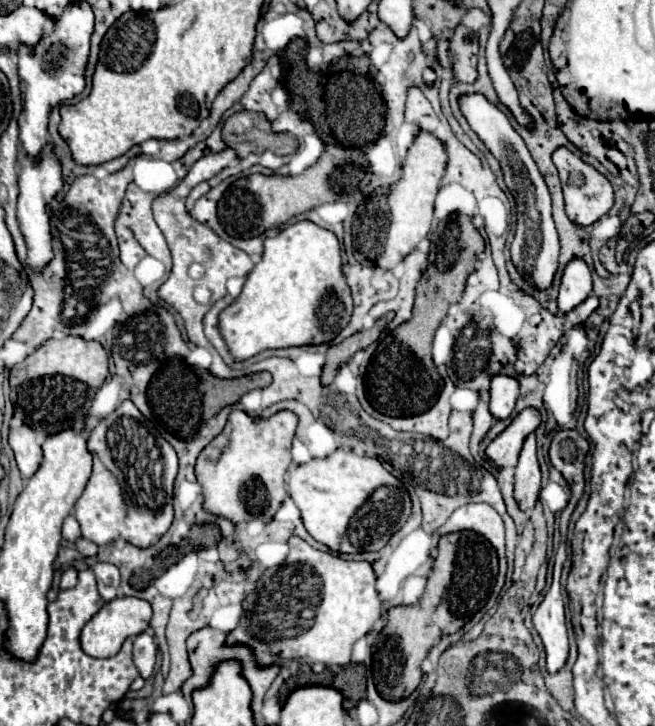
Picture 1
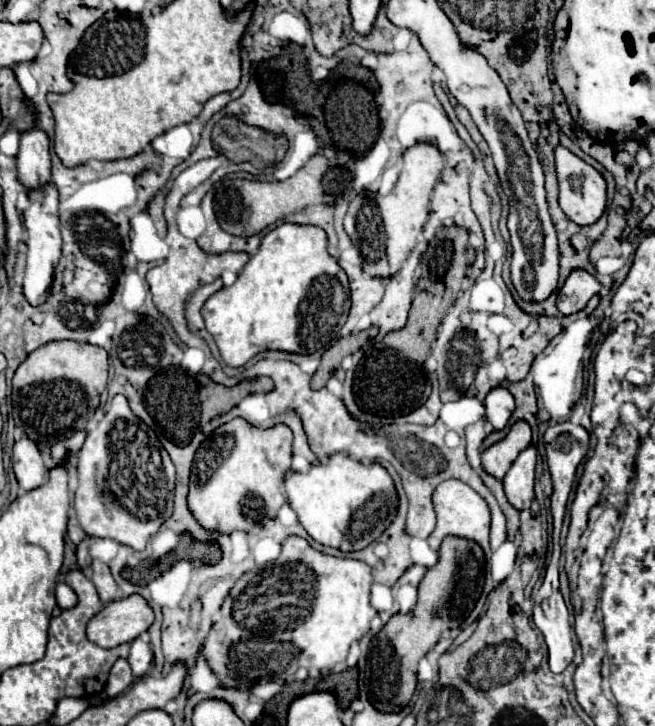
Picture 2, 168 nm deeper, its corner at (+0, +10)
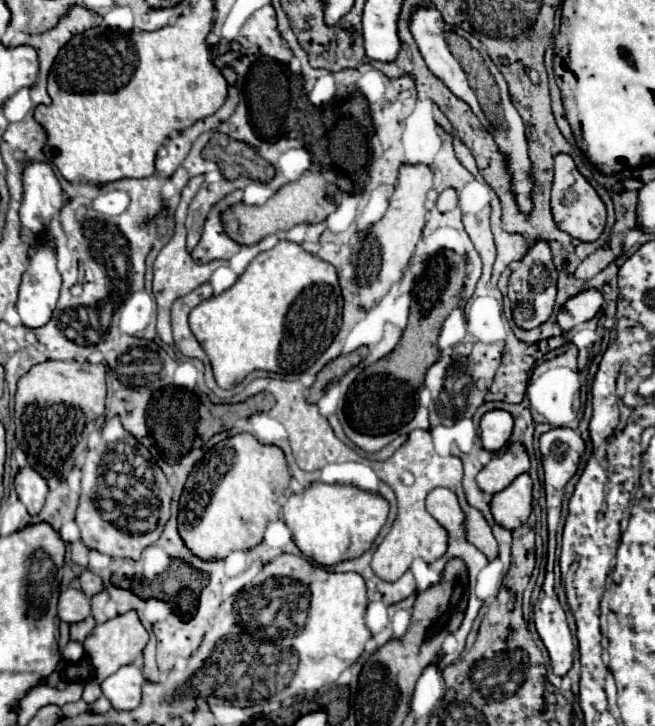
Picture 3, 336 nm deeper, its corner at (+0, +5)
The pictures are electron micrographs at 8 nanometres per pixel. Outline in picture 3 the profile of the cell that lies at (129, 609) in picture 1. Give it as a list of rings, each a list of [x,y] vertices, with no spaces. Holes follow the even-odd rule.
[[[124,613],[124,615],[118,615],[110,621],[102,623],[102,625],[96,625],[94,631],[84,641],[86,655],[94,667],[94,675],[90,677],[90,683],[100,685],[106,677],[116,673],[120,667],[134,663],[138,659],[138,655],[144,651],[146,643],[148,643],[148,633],[142,627],[142,623],[138,621],[136,613]]]

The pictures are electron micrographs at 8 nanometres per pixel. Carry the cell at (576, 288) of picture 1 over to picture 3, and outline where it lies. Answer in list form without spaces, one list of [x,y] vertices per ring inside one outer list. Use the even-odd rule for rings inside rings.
[[[588,289],[582,291],[578,295],[574,295],[570,301],[566,301],[566,305],[560,309],[558,313],[558,325],[562,327],[562,331],[570,331],[572,327],[590,321],[602,305],[602,295],[596,289]]]

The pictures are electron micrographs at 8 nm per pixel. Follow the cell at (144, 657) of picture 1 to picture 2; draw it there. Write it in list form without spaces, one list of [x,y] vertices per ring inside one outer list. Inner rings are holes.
[[[138,636],[132,644],[130,644],[130,656],[128,656],[128,662],[132,666],[132,672],[134,672],[134,678],[140,678],[146,674],[150,662],[152,662],[154,654],[152,654],[152,648],[148,644],[148,640],[144,636]]]

